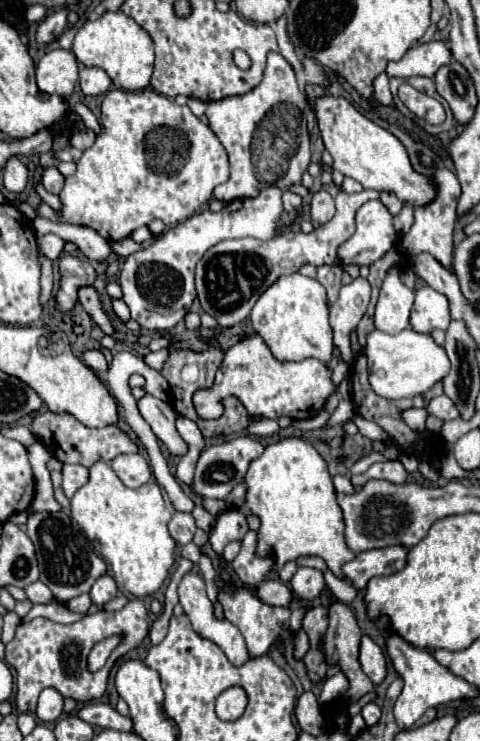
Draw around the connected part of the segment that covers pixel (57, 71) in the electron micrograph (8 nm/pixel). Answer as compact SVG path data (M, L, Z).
M49 50L37 62L37 86L41 92L71 96L77 84L77 58L69 50Z

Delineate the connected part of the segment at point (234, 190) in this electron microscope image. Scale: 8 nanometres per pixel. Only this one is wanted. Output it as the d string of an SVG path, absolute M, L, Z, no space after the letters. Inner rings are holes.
M271 52L267 56L265 78L257 88L241 96L229 96L207 104L205 116L209 120L209 128L229 152L231 166L231 178L215 188L217 200L231 202L237 198L255 198L265 186L273 182L271 176L279 176L281 190L301 184L301 174L311 162L309 132L301 116L303 106L305 98L297 88L293 68L277 52Z

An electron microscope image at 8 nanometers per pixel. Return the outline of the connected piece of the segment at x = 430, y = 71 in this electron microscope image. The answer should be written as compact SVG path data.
M433 40L427 44L419 44L407 50L407 54L399 62L387 64L389 78L411 78L411 76L435 76L435 72L451 62L451 50L445 42Z

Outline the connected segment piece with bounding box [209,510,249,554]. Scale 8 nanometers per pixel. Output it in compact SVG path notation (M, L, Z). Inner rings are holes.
M225 510L223 514L219 514L217 522L215 522L215 528L209 536L209 542L213 546L215 552L223 552L225 544L233 542L233 540L239 540L241 536L245 536L247 532L247 522L245 522L245 516L237 510Z

